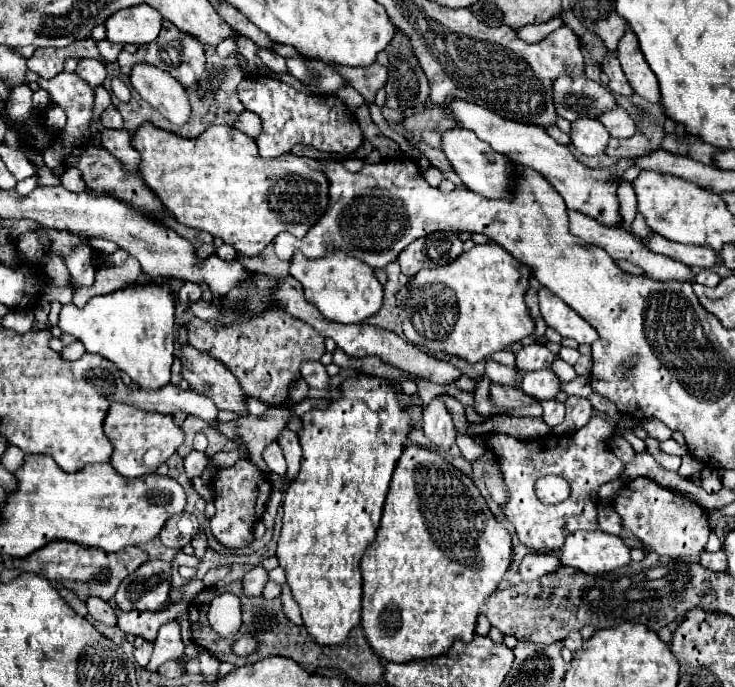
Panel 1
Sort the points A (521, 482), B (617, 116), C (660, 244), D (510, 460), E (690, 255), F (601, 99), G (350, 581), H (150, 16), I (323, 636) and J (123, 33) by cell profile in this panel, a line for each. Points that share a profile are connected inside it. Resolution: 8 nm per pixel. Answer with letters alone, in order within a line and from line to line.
A D
B
C E
F
G I
H J

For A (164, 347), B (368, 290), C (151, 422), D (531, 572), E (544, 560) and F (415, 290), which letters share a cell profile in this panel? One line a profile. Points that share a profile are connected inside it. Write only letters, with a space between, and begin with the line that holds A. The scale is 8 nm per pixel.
A
B
C
D E
F

